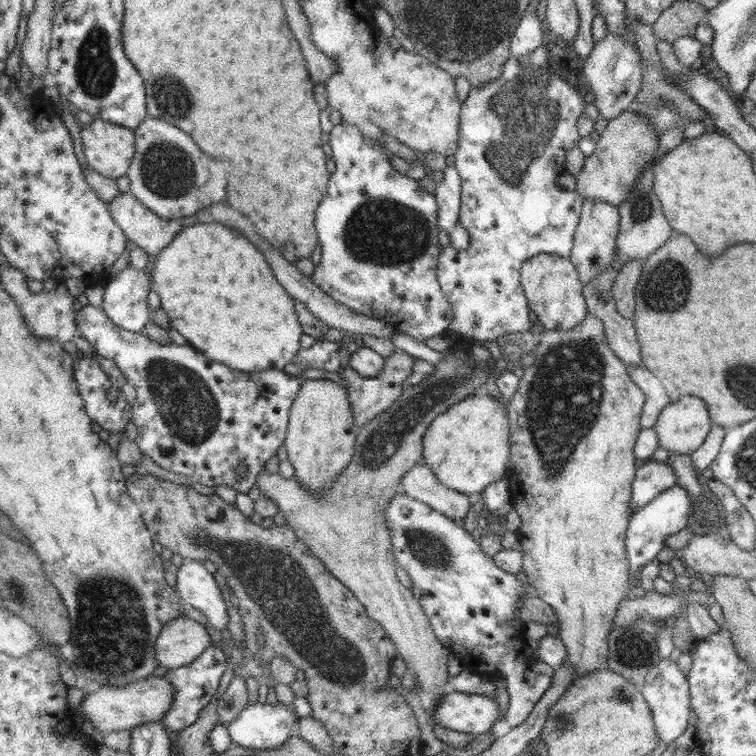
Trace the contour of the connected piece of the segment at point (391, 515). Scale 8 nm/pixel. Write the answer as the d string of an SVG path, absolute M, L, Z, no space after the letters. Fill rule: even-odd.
M403 492L392 496L390 504L384 510L384 519L390 531L395 560L412 580L410 590L424 609L437 639L450 652L459 656L464 669L479 676L484 672L490 674L491 670L500 672L500 676L507 682L509 704L530 704L530 700L539 700L546 688L532 688L534 684L530 684L524 676L528 660L520 660L524 656L516 654L520 652L523 632L526 630L526 623L522 622L517 613L518 600L522 600L526 592L524 583L516 578L516 574L496 567L493 558L482 551L482 546L464 530L462 524L452 521L418 500L405 496Z

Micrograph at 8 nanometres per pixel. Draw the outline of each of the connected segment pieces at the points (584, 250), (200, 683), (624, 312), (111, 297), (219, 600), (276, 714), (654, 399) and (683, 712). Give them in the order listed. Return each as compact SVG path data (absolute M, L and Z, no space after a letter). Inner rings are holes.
M584 198L569 256L578 271L579 280L583 287L588 286L598 274L613 265L617 255L616 239L619 224L620 215L615 206L601 200Z
M210 646L196 660L193 660L190 665L168 669L163 678L172 683L175 693L173 694L171 707L160 720L163 726L167 728L166 730L178 732L198 720L200 711L215 696L218 684L220 684L220 678L222 678L224 670L226 670L225 654L226 650L222 647Z
M642 258L627 260L617 273L611 293L616 310L624 317L632 319L635 311L635 288L640 280Z
M129 264L108 282L103 292L101 309L114 324L119 326L120 329L142 333L142 329L152 318L152 308L150 307L149 301L149 295L152 292L153 286L151 284L150 274L143 270L136 269Z
M196 561L184 562L177 568L176 580L177 583L174 589L180 595L180 598L185 603L191 604L194 608L200 610L208 620L207 625L214 627L216 632L228 630L229 617L222 593L218 589L218 584L214 580L213 574L206 570L203 563Z
M256 702L226 726L234 744L254 750L276 750L287 743L296 722L292 705Z
M627 367L632 382L645 396L640 413L640 426L642 429L653 428L660 412L671 402L670 397L664 385L646 367Z
M658 659L647 672L645 683L640 686L639 691L651 708L659 745L665 744L668 747L688 728L691 696L687 677L673 659Z

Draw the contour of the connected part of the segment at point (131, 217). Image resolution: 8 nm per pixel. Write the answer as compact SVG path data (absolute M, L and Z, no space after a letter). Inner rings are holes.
M121 193L107 204L127 240L154 256L164 250L184 227L179 219L168 220L154 214L131 193Z

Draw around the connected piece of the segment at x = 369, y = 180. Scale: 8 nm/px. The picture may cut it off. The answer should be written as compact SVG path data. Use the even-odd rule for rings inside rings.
M349 122L334 125L330 133L330 148L336 170L328 180L328 194L316 211L315 227L322 258L315 266L310 281L336 302L370 318L384 319L397 331L412 336L418 342L444 334L451 325L452 307L442 292L437 278L441 251L438 243L435 196L418 185L418 181L398 172L389 161L390 154L378 141L364 139L357 126Z

